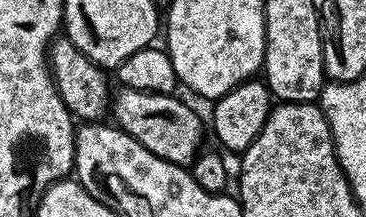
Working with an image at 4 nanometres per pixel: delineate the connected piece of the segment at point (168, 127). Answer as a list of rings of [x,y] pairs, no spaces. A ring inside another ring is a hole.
[[[122,87],[112,95],[113,122],[121,127],[124,133],[136,137],[148,153],[156,153],[169,163],[189,165],[199,154],[202,143],[202,119],[186,103],[178,100],[177,94],[161,95]]]

